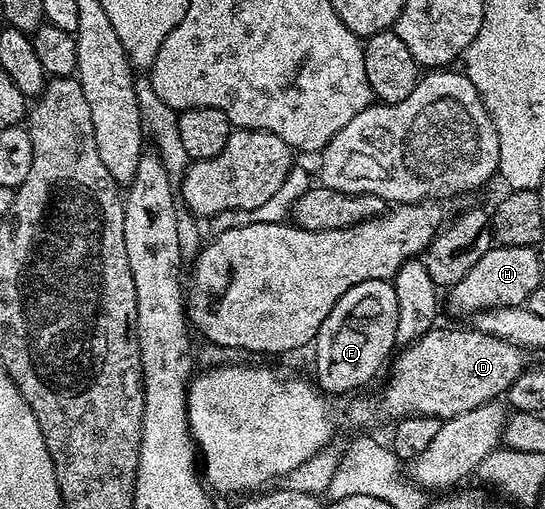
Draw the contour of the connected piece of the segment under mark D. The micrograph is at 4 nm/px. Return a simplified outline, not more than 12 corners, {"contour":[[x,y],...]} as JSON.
{"contour":[[435,326],[357,412],[450,420],[508,393],[526,349]]}

